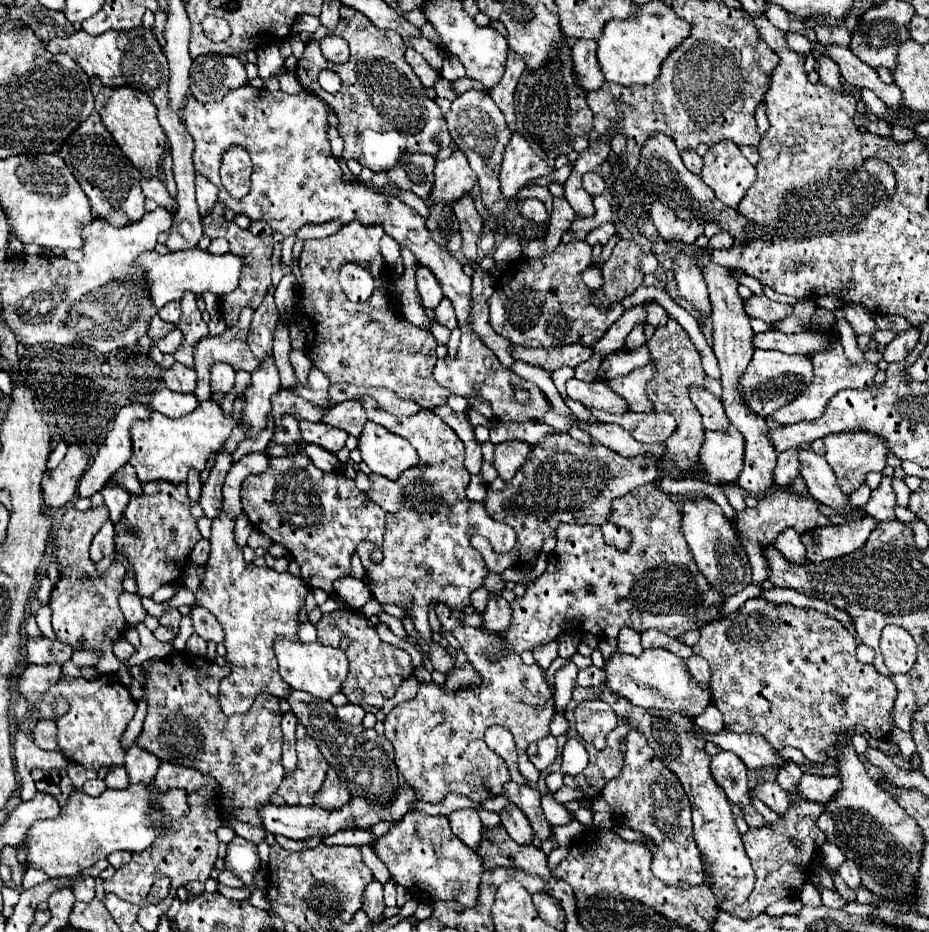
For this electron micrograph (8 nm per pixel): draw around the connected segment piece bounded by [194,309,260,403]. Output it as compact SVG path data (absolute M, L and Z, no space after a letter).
M242 309L238 325L232 329L226 329L220 337L204 337L196 349L194 349L194 369L198 373L198 385L196 385L196 399L198 403L210 399L210 373L208 367L216 361L232 365L236 371L244 369L252 373L258 367L258 359L250 353L246 343L246 333L250 329L252 321L252 309Z

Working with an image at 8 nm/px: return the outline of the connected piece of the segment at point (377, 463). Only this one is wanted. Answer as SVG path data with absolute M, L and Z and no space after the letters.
M374 421L366 423L358 449L372 473L390 481L396 481L406 469L418 465L418 453L412 445L396 433L388 433L388 429L376 425Z

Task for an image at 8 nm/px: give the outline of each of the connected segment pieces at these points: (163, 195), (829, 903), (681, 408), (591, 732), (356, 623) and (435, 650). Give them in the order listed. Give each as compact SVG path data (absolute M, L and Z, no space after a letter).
M150 177L150 179L142 179L140 181L140 187L142 187L142 193L148 197L148 199L152 199L152 201L156 201L160 207L164 207L164 209L172 209L172 197L168 195L168 191L166 191L166 187L164 187L164 183L162 181L158 181L156 177Z
M822 887L822 889L820 889L820 895L822 895L822 905L826 905L826 907L842 909L842 907L846 905L846 901L844 901L836 891L832 891L832 889Z
M670 319L668 325L664 325L664 327L656 327L656 333L652 335L652 339L646 341L646 347L650 349L652 361L656 365L656 373L654 373L652 381L648 383L648 397L654 403L656 411L670 413L678 421L676 433L664 443L666 445L664 469L672 477L682 477L688 473L692 463L698 461L698 451L700 451L700 445L704 441L702 417L688 397L688 385L702 387L706 373L702 369L700 355L698 355L696 347L692 345L688 333L674 319Z
M600 699L582 701L574 707L576 731L578 735L592 743L596 749L606 747L606 735L616 729L616 713L612 707Z
M338 609L334 613L324 613L316 625L316 631L318 631L320 645L336 647L336 643L340 643L342 637L348 639L346 657L348 657L350 669L348 669L348 677L342 683L340 691L346 695L350 703L360 705L364 711L378 713L382 709L382 703L394 697L398 685L412 675L414 665L412 665L410 655L404 649L384 643L376 633L374 623L368 617L364 617L360 611Z
M428 641L428 645L430 645L430 655L428 655L428 659L430 659L434 671L440 671L440 673L452 671L456 659L454 659L452 655L448 655L448 651L446 651L442 645L438 645L438 643L434 643L434 641Z

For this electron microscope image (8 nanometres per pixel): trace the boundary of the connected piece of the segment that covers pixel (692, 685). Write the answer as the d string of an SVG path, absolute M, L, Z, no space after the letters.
M648 649L640 657L616 653L610 661L606 661L604 669L608 675L606 687L644 709L668 709L672 713L694 719L702 715L712 703L710 689L700 687L692 677L688 665L668 649Z

